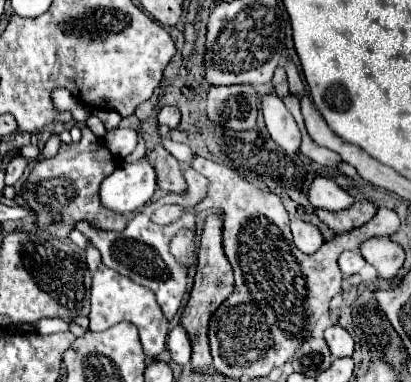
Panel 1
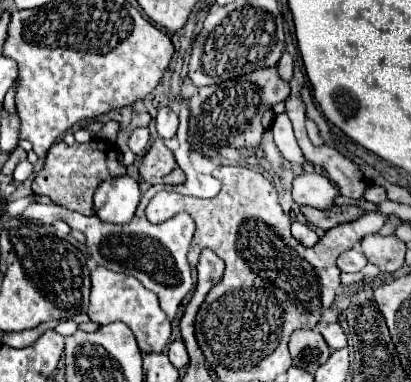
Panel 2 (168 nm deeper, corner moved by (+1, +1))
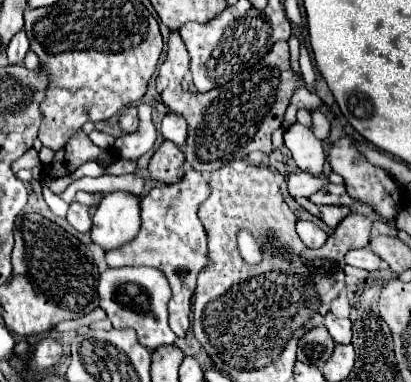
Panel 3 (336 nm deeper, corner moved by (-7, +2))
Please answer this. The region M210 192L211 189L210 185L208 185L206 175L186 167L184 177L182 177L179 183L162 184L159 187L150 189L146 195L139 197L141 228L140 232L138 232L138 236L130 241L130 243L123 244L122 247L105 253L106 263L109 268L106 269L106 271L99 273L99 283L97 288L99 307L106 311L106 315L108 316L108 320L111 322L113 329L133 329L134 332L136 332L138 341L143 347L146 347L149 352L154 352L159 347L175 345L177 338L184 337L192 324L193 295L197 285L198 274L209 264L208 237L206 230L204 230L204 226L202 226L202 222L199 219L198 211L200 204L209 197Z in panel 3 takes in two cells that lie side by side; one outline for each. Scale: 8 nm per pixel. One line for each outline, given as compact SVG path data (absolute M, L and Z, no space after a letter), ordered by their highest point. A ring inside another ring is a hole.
M186 167L184 177L176 184L162 184L150 189L144 196L139 197L141 228L138 236L130 243L105 253L106 263L109 268L127 266L147 266L163 271L168 278L172 293L169 301L169 325L176 333L177 338L184 337L192 324L193 295L197 285L198 274L209 264L208 237L198 211L200 204L210 195L211 189L208 185L206 175L192 168Z
M147 266L108 268L99 273L99 307L106 311L113 329L133 329L138 341L149 352L175 345L177 335L169 325L169 301L172 289L163 271Z

